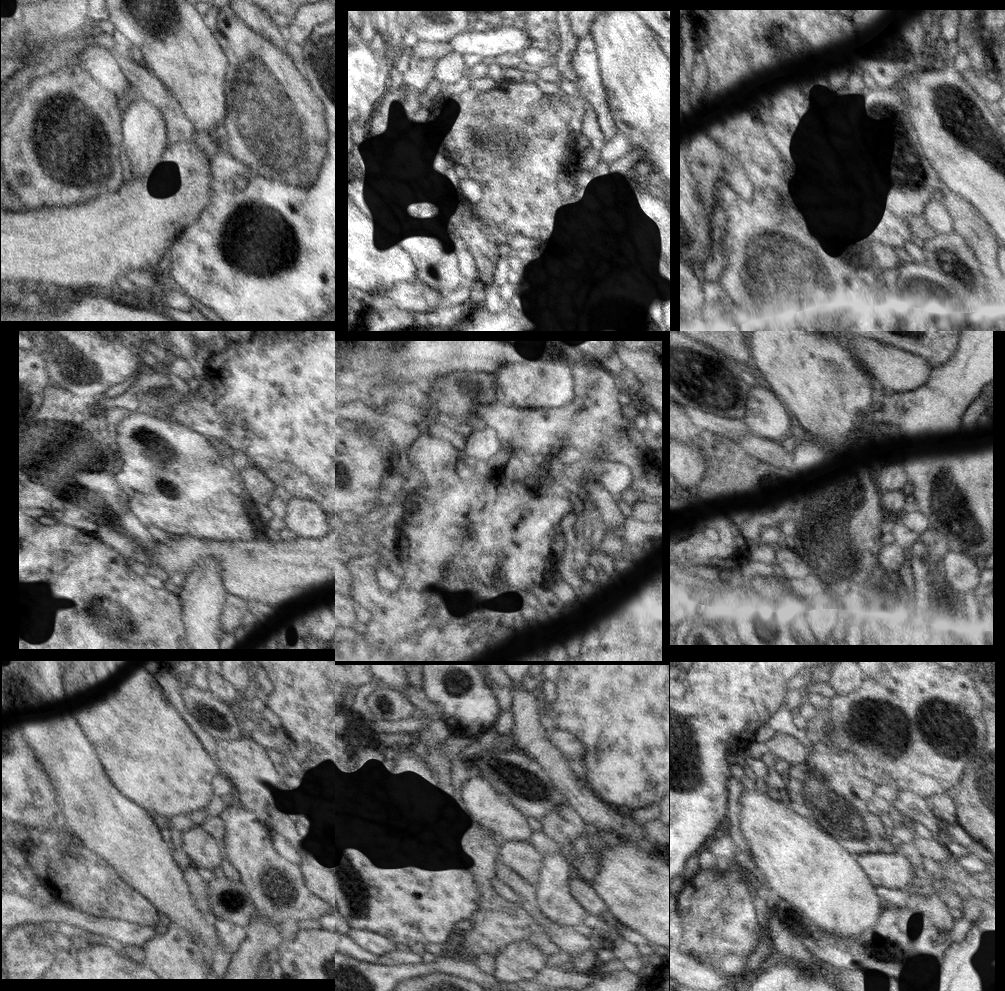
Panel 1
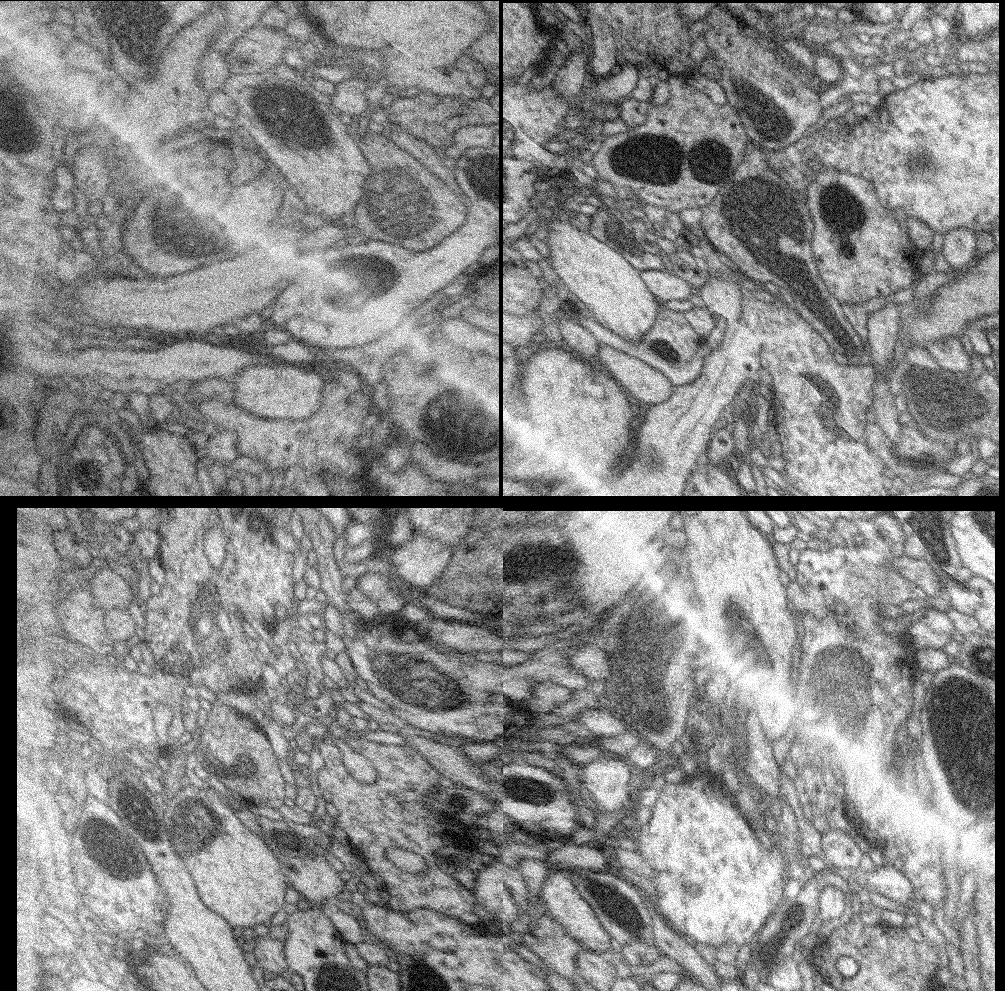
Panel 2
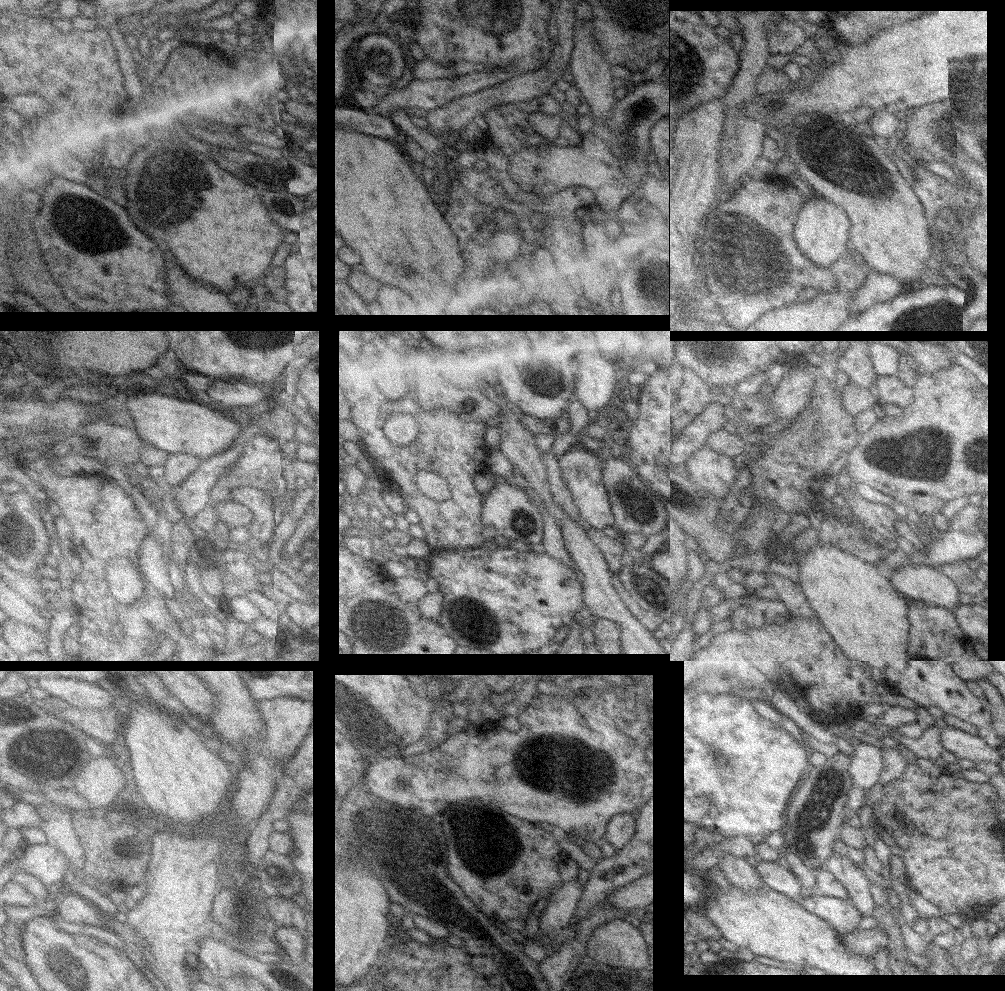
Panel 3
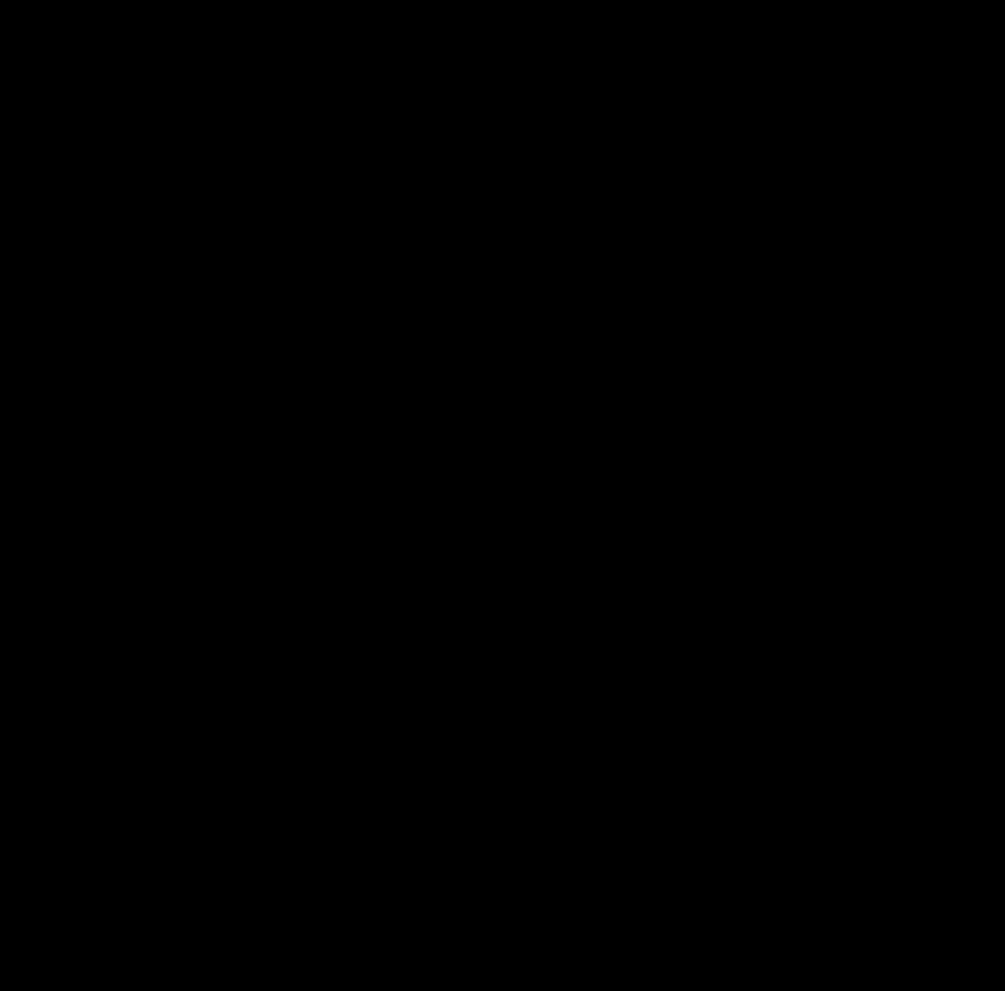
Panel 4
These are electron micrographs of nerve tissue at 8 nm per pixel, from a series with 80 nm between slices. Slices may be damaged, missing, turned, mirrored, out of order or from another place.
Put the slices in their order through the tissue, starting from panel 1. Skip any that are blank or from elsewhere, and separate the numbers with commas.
1, 2, 3

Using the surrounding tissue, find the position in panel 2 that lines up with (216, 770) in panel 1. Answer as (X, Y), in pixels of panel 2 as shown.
(289, 882)

